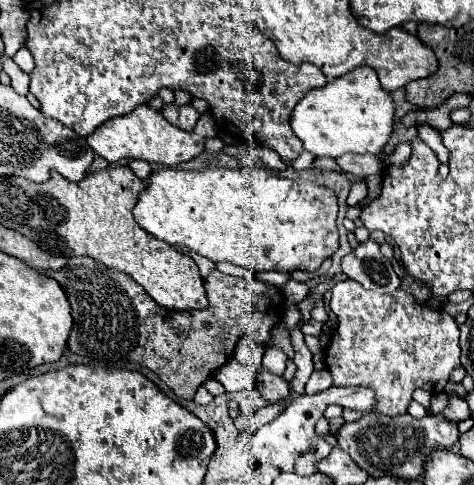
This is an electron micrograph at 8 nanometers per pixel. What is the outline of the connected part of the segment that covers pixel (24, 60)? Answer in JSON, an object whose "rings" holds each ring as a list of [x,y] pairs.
{"rings":[[[23,46],[23,48],[19,48],[19,52],[13,56],[13,62],[23,70],[23,72],[27,72],[27,74],[31,74],[33,72],[33,68],[35,68],[35,62],[33,62],[33,56],[31,56],[31,52]]]}

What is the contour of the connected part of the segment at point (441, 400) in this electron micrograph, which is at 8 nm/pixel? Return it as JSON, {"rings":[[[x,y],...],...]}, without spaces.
{"rings":[[[441,392],[441,394],[433,394],[433,398],[431,398],[431,406],[429,406],[429,412],[435,414],[435,416],[439,416],[439,414],[443,412],[443,408],[447,406],[447,400],[449,400],[449,396],[447,396],[445,392]]]}

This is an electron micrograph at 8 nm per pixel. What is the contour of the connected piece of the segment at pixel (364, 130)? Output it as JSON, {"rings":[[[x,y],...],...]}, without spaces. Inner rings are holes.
{"rings":[[[357,66],[351,72],[347,72],[341,78],[335,78],[333,82],[327,82],[323,88],[317,88],[309,92],[293,110],[291,116],[291,128],[301,138],[303,148],[309,150],[313,156],[331,156],[337,158],[341,154],[353,152],[353,154],[379,154],[383,146],[387,144],[391,130],[393,130],[393,116],[395,116],[395,104],[391,96],[381,88],[377,74],[369,66]]]}

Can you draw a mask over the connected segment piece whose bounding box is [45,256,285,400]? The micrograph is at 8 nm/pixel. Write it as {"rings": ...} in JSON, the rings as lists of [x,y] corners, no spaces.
{"rings":[[[71,256],[65,268],[53,272],[45,272],[47,276],[55,278],[67,294],[71,304],[73,316],[73,330],[69,334],[69,350],[81,354],[91,360],[105,360],[105,362],[137,362],[151,372],[155,372],[179,398],[193,400],[199,386],[205,380],[213,378],[217,370],[229,362],[235,354],[235,346],[243,336],[251,336],[257,346],[265,346],[271,336],[271,330],[281,322],[285,310],[285,296],[281,288],[265,284],[257,278],[245,280],[221,274],[213,270],[205,279],[205,292],[209,298],[209,308],[205,310],[189,310],[177,312],[159,306],[133,278],[127,274],[107,268],[101,262],[89,256]]]}

